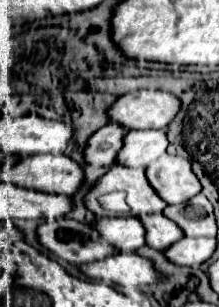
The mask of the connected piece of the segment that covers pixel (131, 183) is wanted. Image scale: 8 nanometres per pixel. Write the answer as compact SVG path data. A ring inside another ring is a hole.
M113 165L103 177L97 179L95 187L85 195L85 207L95 213L97 217L109 215L101 209L97 197L113 191L125 191L127 193L127 205L131 207L131 215L137 213L161 213L165 209L165 201L157 197L155 189L149 185L143 169L129 169L121 165Z

